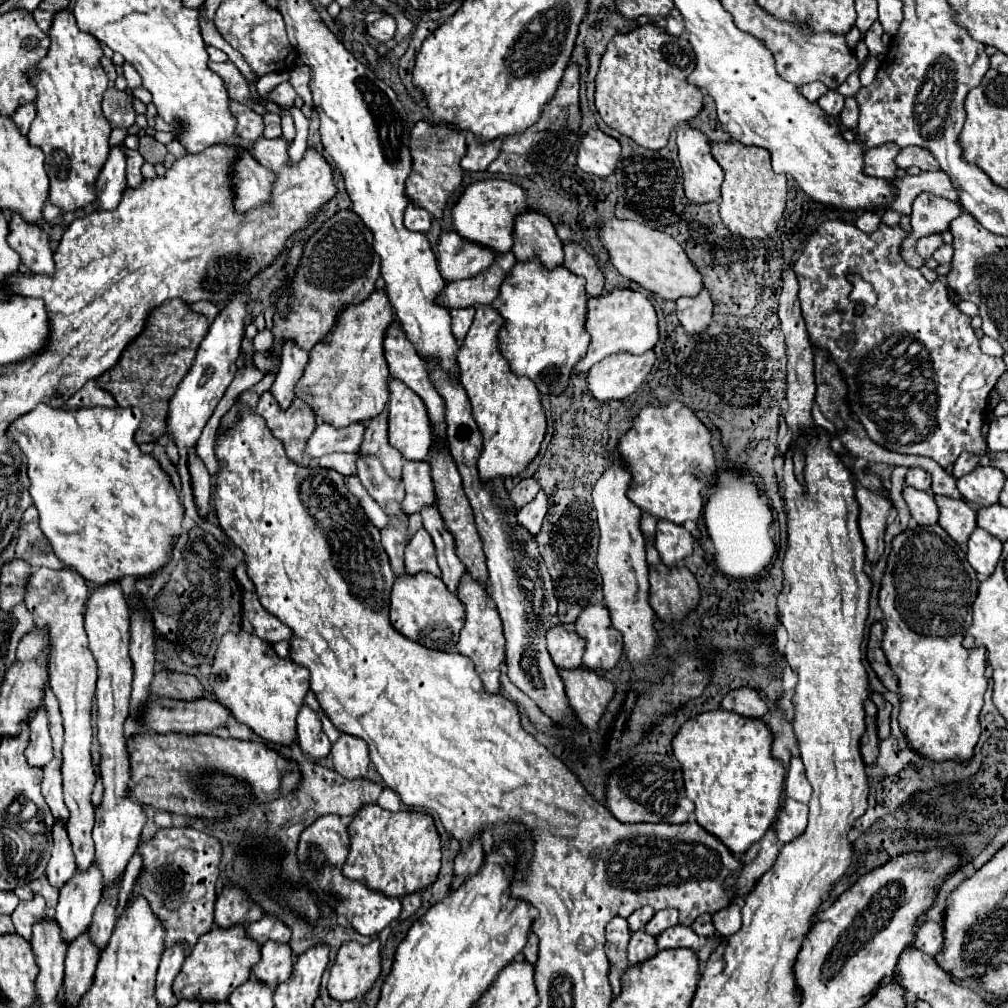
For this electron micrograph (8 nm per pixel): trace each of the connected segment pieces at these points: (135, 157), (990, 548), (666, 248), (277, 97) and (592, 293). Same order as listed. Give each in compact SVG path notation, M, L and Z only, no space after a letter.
M126 149L126 157L128 157L128 185L136 187L142 183L141 166L145 159L138 153L138 151L130 151Z
M976 527L974 533L968 539L968 563L976 569L976 573L992 575L996 569L996 563L1002 553L1002 541L998 541L988 531Z
M608 219L598 223L598 237L604 249L608 251L610 263L616 271L644 289L660 295L662 299L676 301L678 297L694 297L702 289L702 275L692 265L684 249L664 231L650 229L638 221Z
M284 81L278 87L274 87L272 93L266 95L266 99L268 101L274 101L274 103L278 103L282 107L292 107L292 103L296 99L296 91L294 91L294 87L288 81Z
M564 245L564 267L570 269L574 275L586 279L586 293L588 297L598 297L604 291L604 277L598 269L594 257L586 253L580 245Z

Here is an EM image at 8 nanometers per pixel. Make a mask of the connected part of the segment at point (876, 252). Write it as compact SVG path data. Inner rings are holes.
M826 221L826 223L822 223L816 229L816 233L810 237L810 241L808 241L806 249L802 251L802 255L798 257L798 261L794 263L794 273L796 273L796 279L798 279L798 285L800 285L798 299L800 299L800 305L802 305L802 317L806 321L806 329L808 329L812 345L830 351L834 363L838 365L838 369L842 371L842 375L846 379L850 409L852 409L854 417L864 425L868 437L874 443L878 443L884 449L888 449L888 451L896 451L896 453L904 453L904 455L930 457L938 465L948 467L948 465L954 465L958 455L964 453L964 451L966 453L974 453L974 455L986 455L986 441L982 437L982 425L984 425L982 417L984 417L984 411L986 411L986 399L988 399L990 391L994 389L996 381L1000 379L1000 375L1006 371L1006 365L1004 365L1004 361L1000 357L990 357L990 355L984 355L980 351L980 341L978 341L978 337L976 337L976 333L974 333L974 329L970 325L970 317L960 313L958 305L950 301L948 287L942 281L928 283L918 269L912 269L912 267L908 267L904 263L904 259L900 257L900 245L906 239L906 235L908 233L900 225L890 227L886 223L880 223L878 231L862 233L852 223L844 223L844 221ZM848 273L860 273L864 281L874 285L874 289L878 293L878 303L876 305L858 305L858 303L848 299L848 293L850 293L850 283L846 281Z

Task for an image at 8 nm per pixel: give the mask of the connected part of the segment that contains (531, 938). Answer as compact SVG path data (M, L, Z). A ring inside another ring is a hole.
M534 933L528 935L528 943L524 947L524 957L528 963L536 963L536 957L538 957L538 937Z

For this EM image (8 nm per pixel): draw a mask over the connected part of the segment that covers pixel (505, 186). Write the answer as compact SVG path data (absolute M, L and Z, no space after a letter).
M504 179L476 181L464 189L456 205L452 207L452 227L454 231L476 245L484 245L494 253L506 253L512 249L512 225L518 213L526 209L526 191Z

